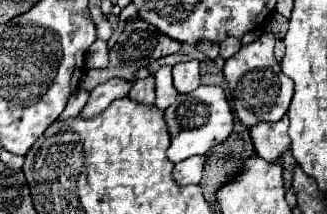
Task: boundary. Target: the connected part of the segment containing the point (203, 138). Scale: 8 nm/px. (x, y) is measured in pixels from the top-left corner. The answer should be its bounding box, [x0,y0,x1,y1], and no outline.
[164,85,234,163]

